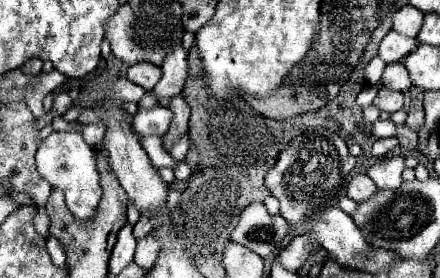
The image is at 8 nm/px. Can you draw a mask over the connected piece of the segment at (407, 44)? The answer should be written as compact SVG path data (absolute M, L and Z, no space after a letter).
M392 30L382 40L380 50L378 50L378 56L386 64L392 64L392 62L404 60L412 50L416 50L416 40L414 38L408 38L408 36L402 36L402 34L398 34L398 32Z

